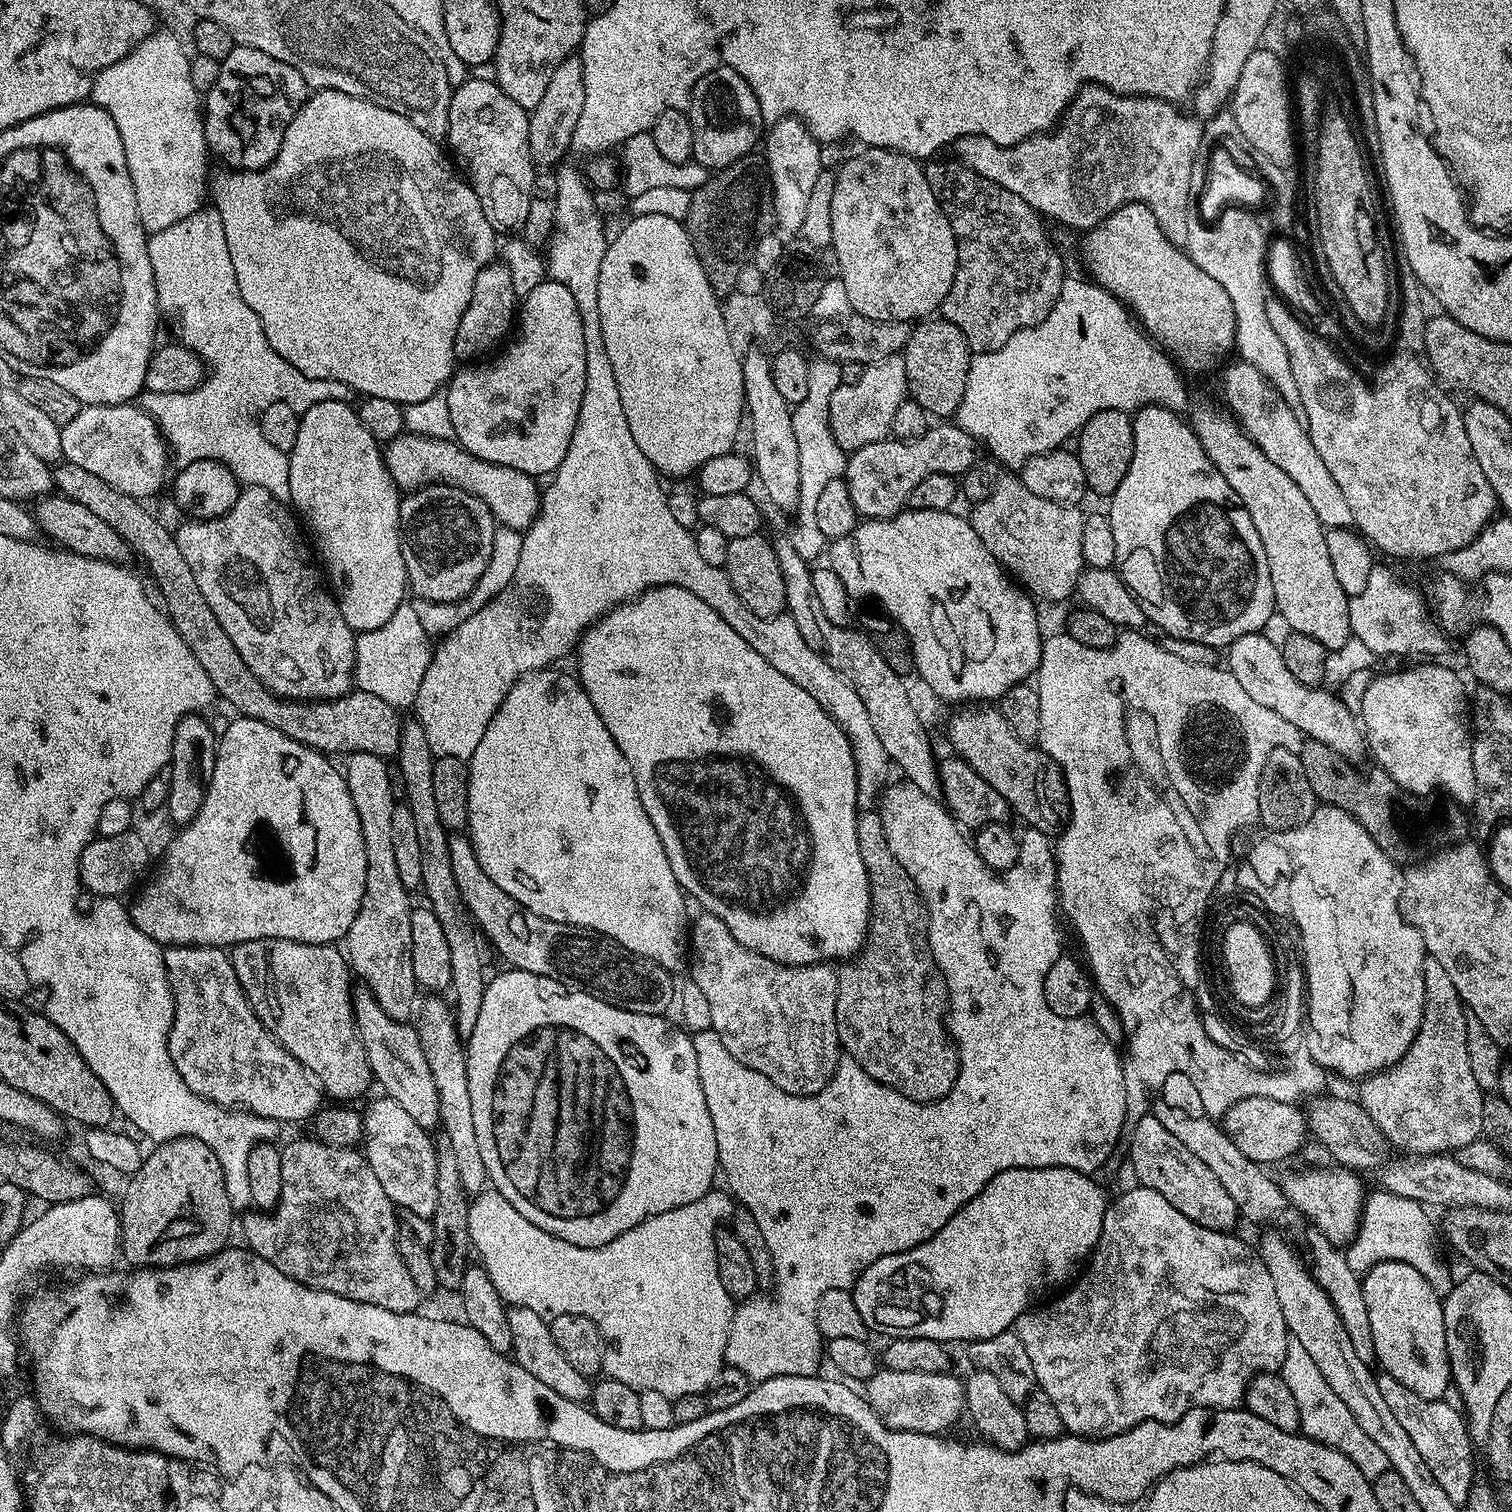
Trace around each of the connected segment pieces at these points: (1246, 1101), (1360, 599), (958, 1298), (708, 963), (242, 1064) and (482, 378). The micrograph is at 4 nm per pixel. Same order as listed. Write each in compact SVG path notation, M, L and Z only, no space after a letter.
M1242 1098L1234 1102L1230 1110L1226 1110L1226 1114L1222 1117L1222 1127L1225 1134L1234 1142L1234 1146L1238 1146L1246 1157L1260 1165L1271 1166L1270 1164L1276 1164L1279 1160L1290 1159L1303 1146L1304 1139L1309 1139L1310 1133L1305 1113L1301 1109L1299 1112L1296 1107L1295 1103L1287 1104L1274 1098Z
M1373 565L1362 594L1349 597L1350 626L1353 639L1364 642L1377 657L1416 656L1442 658L1450 650L1451 640L1434 624L1423 596L1408 586L1386 566Z
M1011 1168L1010 1170L1002 1170L1002 1174L998 1174L990 1182L986 1182L986 1186L977 1196L972 1198L970 1202L966 1202L966 1206L957 1210L948 1219L946 1226L942 1226L942 1230L938 1230L938 1234L934 1234L929 1240L910 1250L878 1258L878 1262L874 1262L859 1276L850 1291L854 1298L854 1306L858 1306L858 1314L862 1314L862 1322L866 1322L866 1326L873 1333L881 1332L884 1338L930 1338L941 1342L949 1342L948 1340L971 1342L982 1338L994 1338L994 1334L1009 1331L1015 1325L1017 1318L1023 1312L1029 1311L1039 1301L1036 1299L1043 1292L1048 1292L1051 1288L1058 1287L1059 1284L1065 1283L1064 1285L1067 1285L1081 1271L1085 1261L1091 1257L1092 1250L1096 1247L1098 1238L1102 1234L1102 1222L1110 1203L1110 1196L1104 1193L1103 1186L1095 1184L1092 1180L1095 1179L1089 1173L1079 1172L1073 1168Z
M686 894L684 901L686 902L686 914L690 923L688 975L701 987L702 994L705 995L706 1002L710 1005L711 1029L720 1036L723 1045L725 1045L729 1053L733 1054L734 1058L737 1058L744 1066L764 1074L772 1084L776 1084L785 1093L796 1096L812 1096L814 1093L820 1093L829 1084L830 1078L835 1074L836 1068L842 1059L842 1049L837 1034L837 971L827 963L789 965L783 961L768 959L739 943L736 936L729 930L729 927L716 915L704 910L701 903L698 902L698 898L694 897L694 895Z
M177 944L164 948L164 965L174 998L168 1053L178 1074L182 1074L182 1082L202 1098L229 1110L243 1109L281 1122L315 1117L322 1107L319 1083L262 1026L238 982L238 974L234 974L231 955L223 948Z
M545 278L528 296L523 297L518 308L518 330L519 326L520 333L517 334L516 341L501 356L496 354L483 362L472 362L467 366L460 366L462 368L457 367L446 385L446 395L450 402L450 419L454 421L454 437L460 447L491 464L501 464L507 468L525 472L533 478L541 478L540 476L547 477L555 473L562 458L566 458L566 450L570 450L570 438L574 434L578 410L582 406L582 394L586 390L586 337L582 330L582 314L578 312L578 302L574 302L570 290L566 290L562 282L551 278Z

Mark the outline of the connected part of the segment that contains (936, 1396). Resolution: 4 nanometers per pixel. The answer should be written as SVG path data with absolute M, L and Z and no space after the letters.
M881 1367L866 1382L868 1405L878 1413L889 1428L922 1434L947 1433L947 1428L965 1415L964 1380L942 1374L922 1374L918 1370L890 1370Z

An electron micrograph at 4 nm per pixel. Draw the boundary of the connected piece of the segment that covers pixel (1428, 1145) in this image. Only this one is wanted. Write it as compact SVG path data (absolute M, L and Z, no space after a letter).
M1425 955L1424 969L1424 1013L1418 1034L1410 1042L1410 1050L1402 1054L1394 1066L1383 1068L1373 1076L1365 1076L1359 1081L1360 1096L1358 1103L1364 1107L1366 1114L1374 1118L1378 1130L1393 1149L1401 1148L1401 1153L1408 1156L1435 1156L1450 1154L1457 1148L1481 1139L1482 1106L1486 1099L1481 1092L1474 1070L1470 1070L1470 1053L1466 1051L1466 1022L1470 1018L1450 974L1432 956Z

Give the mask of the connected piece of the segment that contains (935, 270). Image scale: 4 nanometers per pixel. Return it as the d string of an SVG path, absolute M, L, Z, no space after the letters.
M865 147L864 152L857 156L849 155L844 163L840 165L836 172L836 185L834 186L834 237L836 245L840 250L841 264L844 265L844 277L847 281L846 294L850 298L852 312L858 316L865 316L871 320L891 320L893 322L919 322L931 317L932 312L941 307L950 294L950 286L956 277L958 270L958 246L956 245L956 235L948 221L948 215L942 210L938 198L934 198L934 190L930 190L930 182L926 182L924 164L914 156L907 156L901 152L895 152L889 148Z

